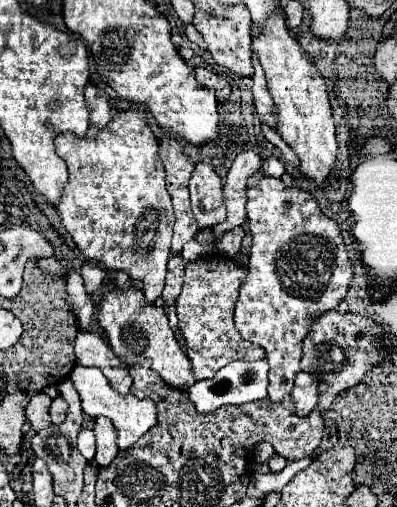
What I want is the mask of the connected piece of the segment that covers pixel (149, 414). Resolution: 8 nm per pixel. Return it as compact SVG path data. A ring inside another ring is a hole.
M76 364L72 374L70 374L78 394L80 394L80 400L82 400L82 410L96 418L96 416L106 416L114 422L116 430L118 430L118 448L120 450L126 450L130 448L142 434L146 434L152 426L158 424L158 416L156 416L156 404L154 400L148 400L148 398L136 398L134 394L126 394L126 396L120 396L118 392L114 392L110 388L110 384L106 382L104 374L98 370L98 368L86 368L86 366L80 366Z

